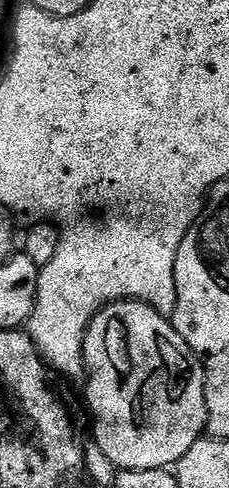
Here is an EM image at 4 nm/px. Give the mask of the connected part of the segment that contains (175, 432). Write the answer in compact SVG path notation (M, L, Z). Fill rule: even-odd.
M114 300L100 309L92 318L87 332L83 335L83 368L87 376L87 408L91 411L91 420L95 423L94 443L98 444L105 456L116 466L116 469L128 472L129 470L157 470L170 469L179 463L185 454L189 454L198 440L204 439L207 432L207 381L202 363L191 352L191 348L184 342L183 336L177 334L174 323L168 317L157 314L145 302L140 300Z

